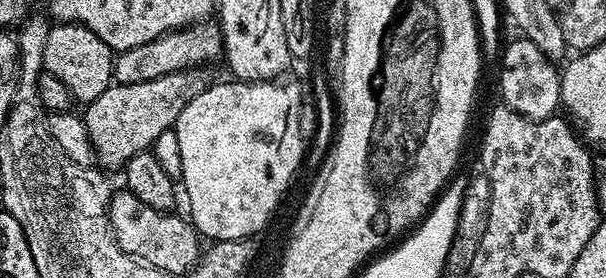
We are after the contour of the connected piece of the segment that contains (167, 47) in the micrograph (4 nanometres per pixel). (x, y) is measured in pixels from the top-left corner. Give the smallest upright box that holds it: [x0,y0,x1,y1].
[114,19,223,85]

